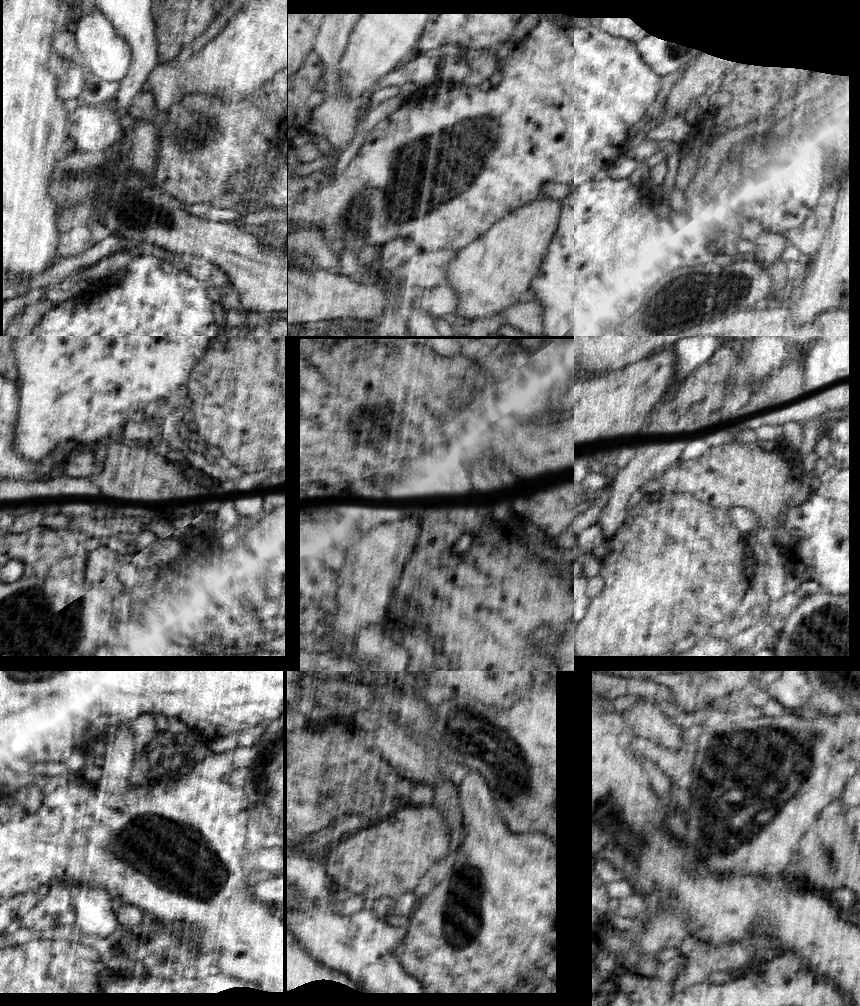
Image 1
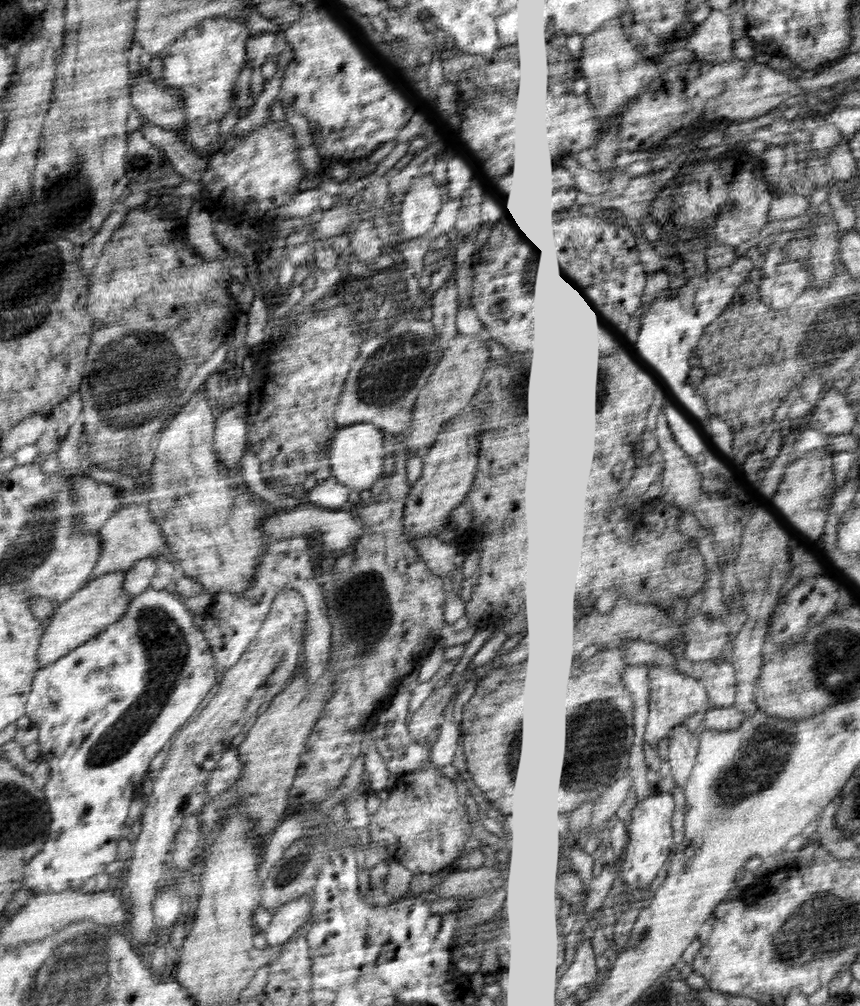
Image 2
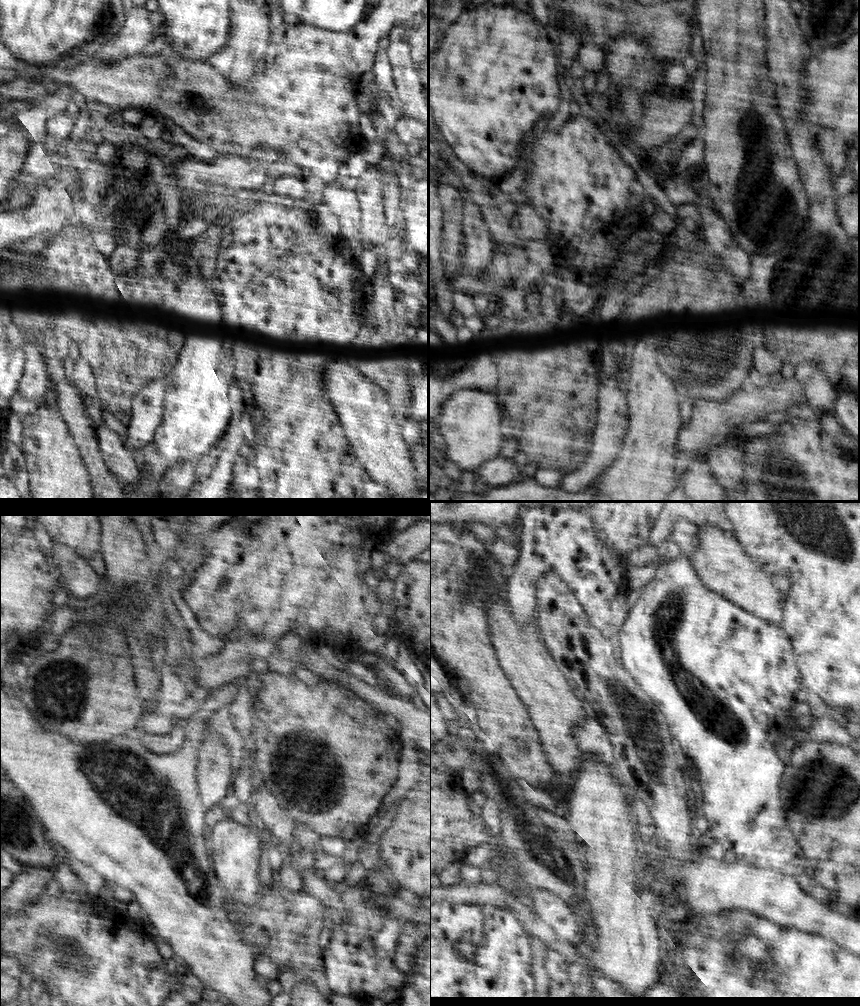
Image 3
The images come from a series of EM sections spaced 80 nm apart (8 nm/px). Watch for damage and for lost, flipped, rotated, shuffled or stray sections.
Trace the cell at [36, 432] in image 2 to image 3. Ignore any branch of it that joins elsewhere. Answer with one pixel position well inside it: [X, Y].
[818, 391]

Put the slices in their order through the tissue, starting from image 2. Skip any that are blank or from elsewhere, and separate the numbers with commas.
2, 3, 1

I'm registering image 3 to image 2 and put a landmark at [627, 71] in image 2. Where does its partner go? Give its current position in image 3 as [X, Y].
[222, 56]

